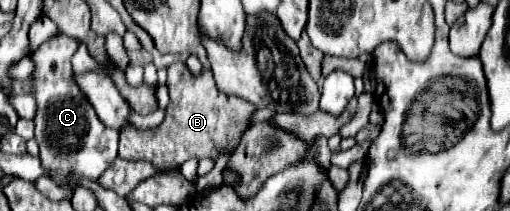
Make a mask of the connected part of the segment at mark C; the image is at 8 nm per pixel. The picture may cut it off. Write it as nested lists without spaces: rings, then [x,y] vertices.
[[[62,31],[42,43],[34,53],[34,73],[32,73],[32,95],[36,99],[36,117],[34,117],[34,139],[40,147],[40,161],[42,167],[48,171],[48,177],[56,181],[64,189],[74,189],[76,181],[96,181],[104,169],[116,159],[118,155],[118,131],[108,129],[96,115],[94,107],[86,99],[86,95],[80,91],[78,83],[74,81],[74,71],[72,71],[72,57],[78,51],[80,43]]]

